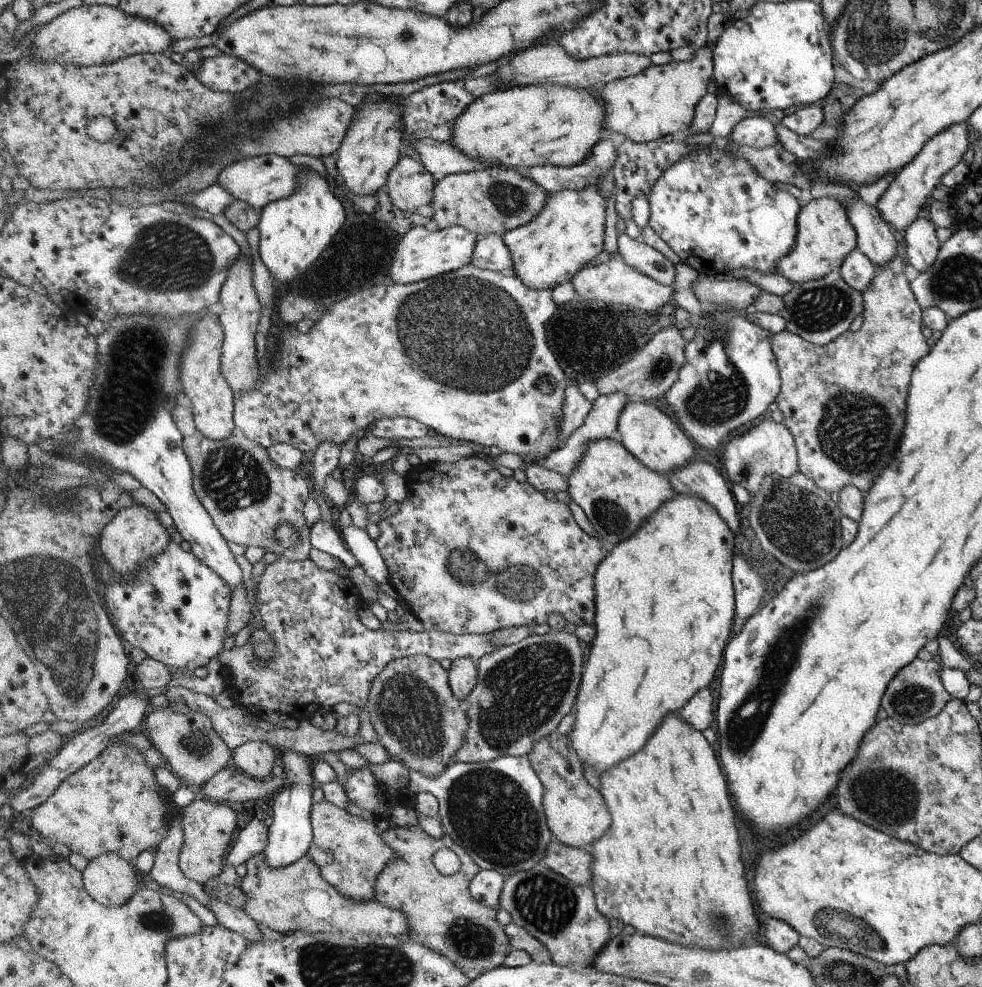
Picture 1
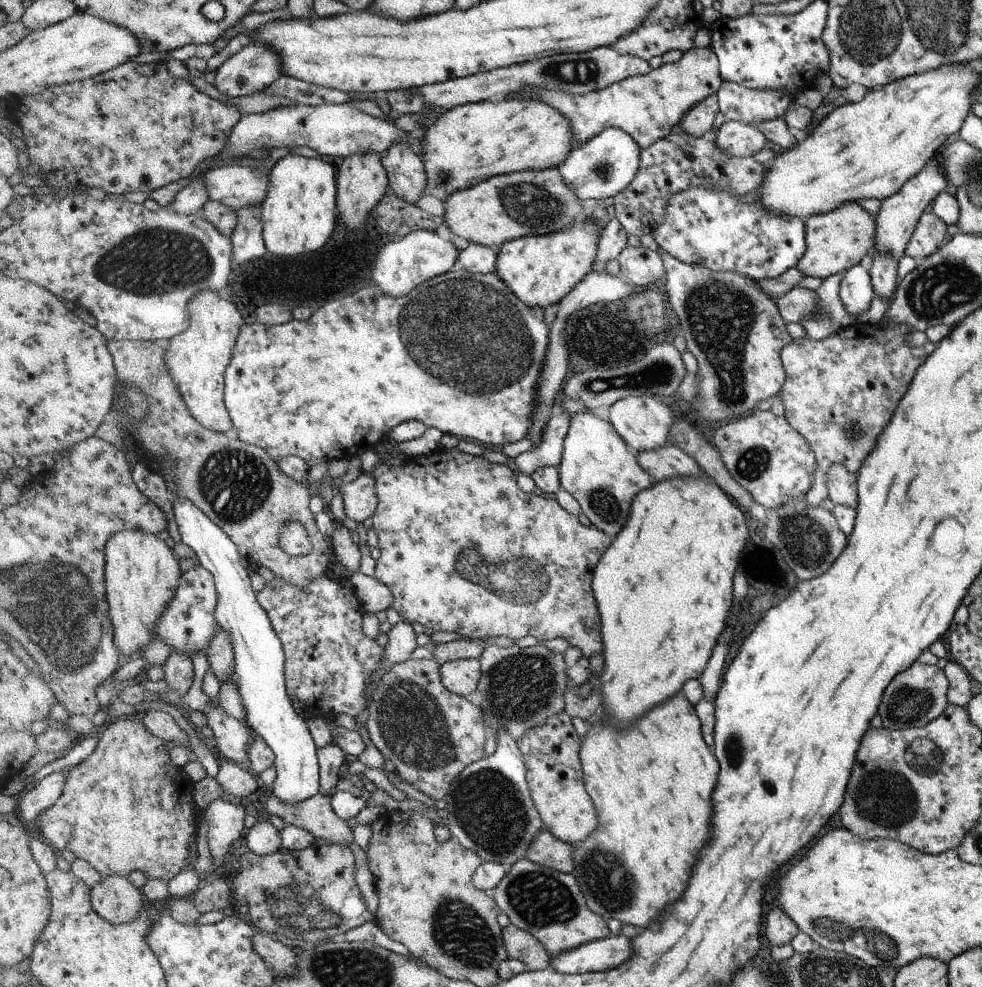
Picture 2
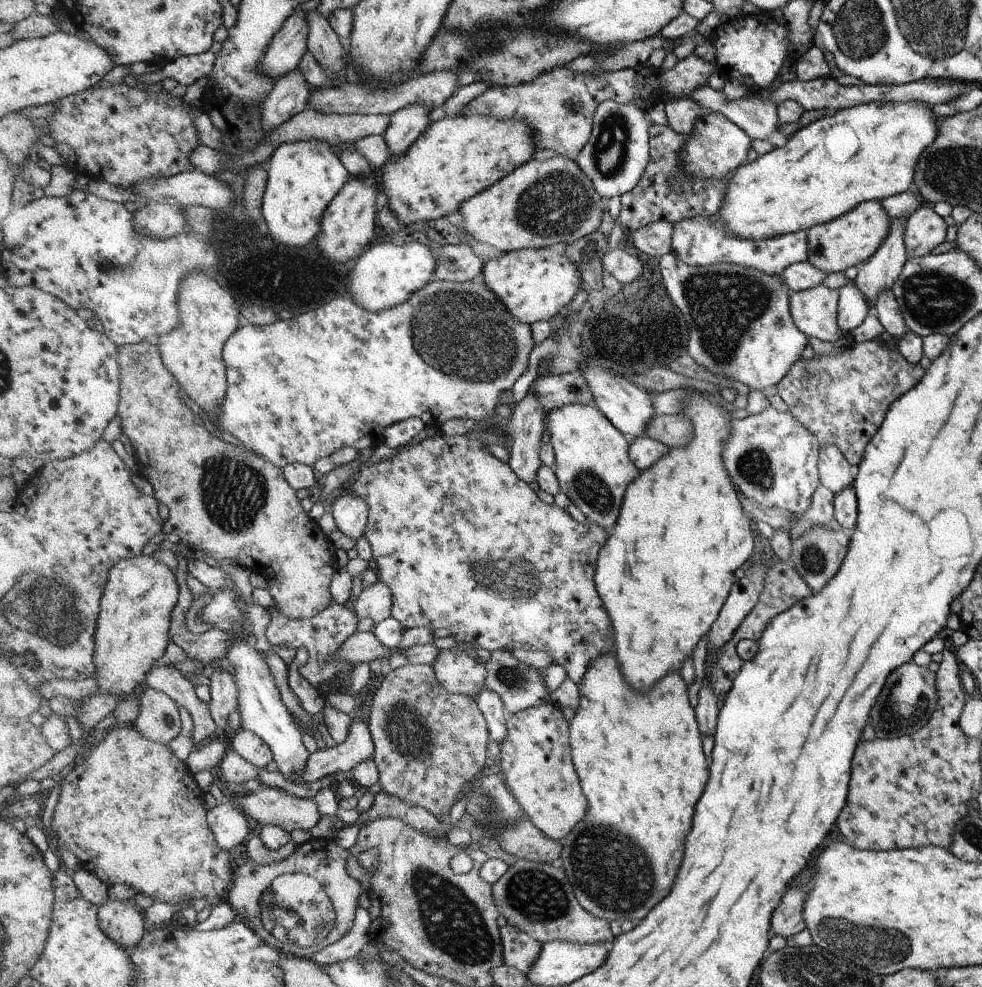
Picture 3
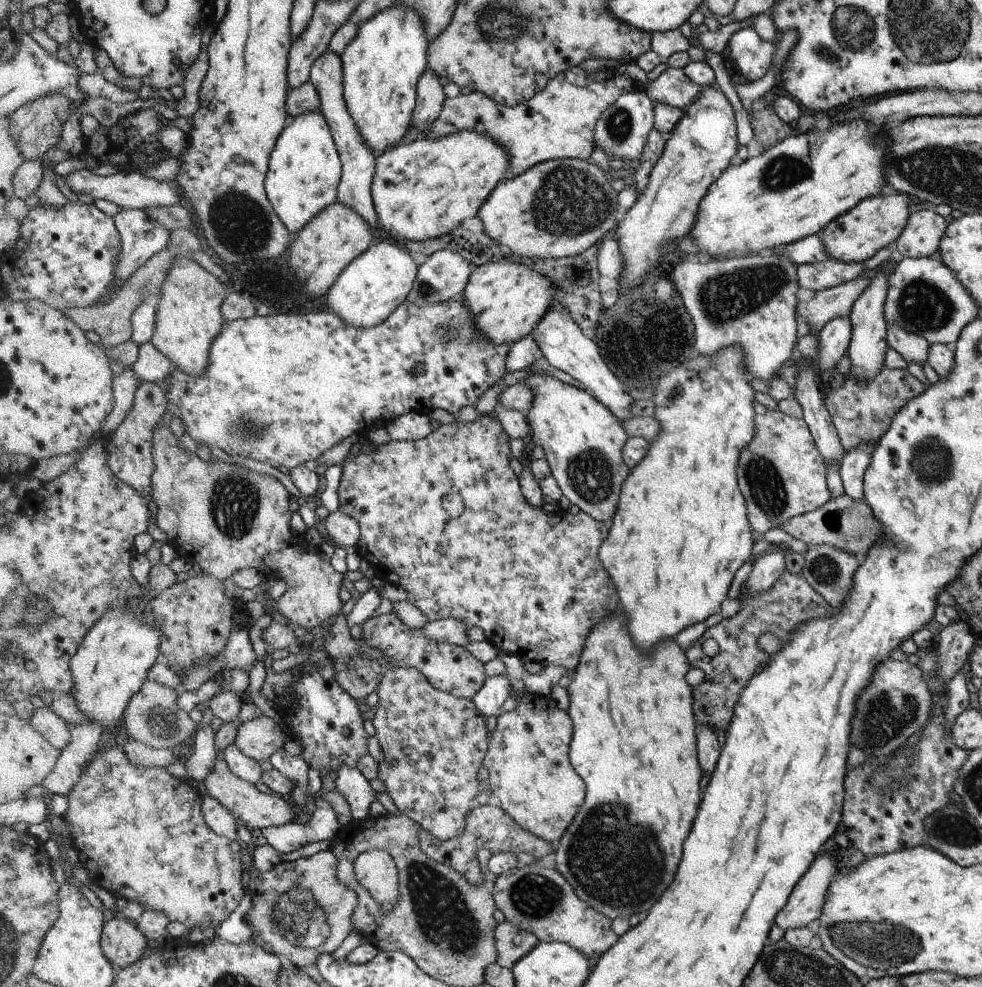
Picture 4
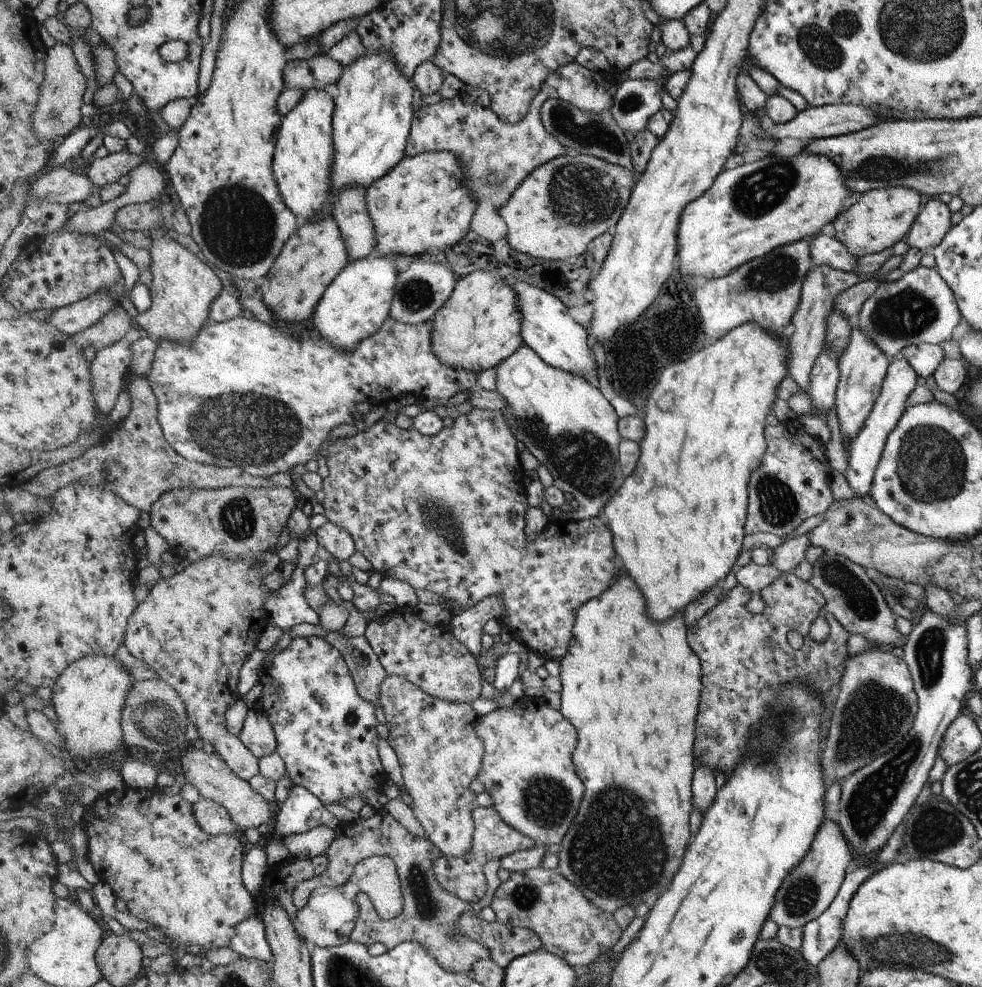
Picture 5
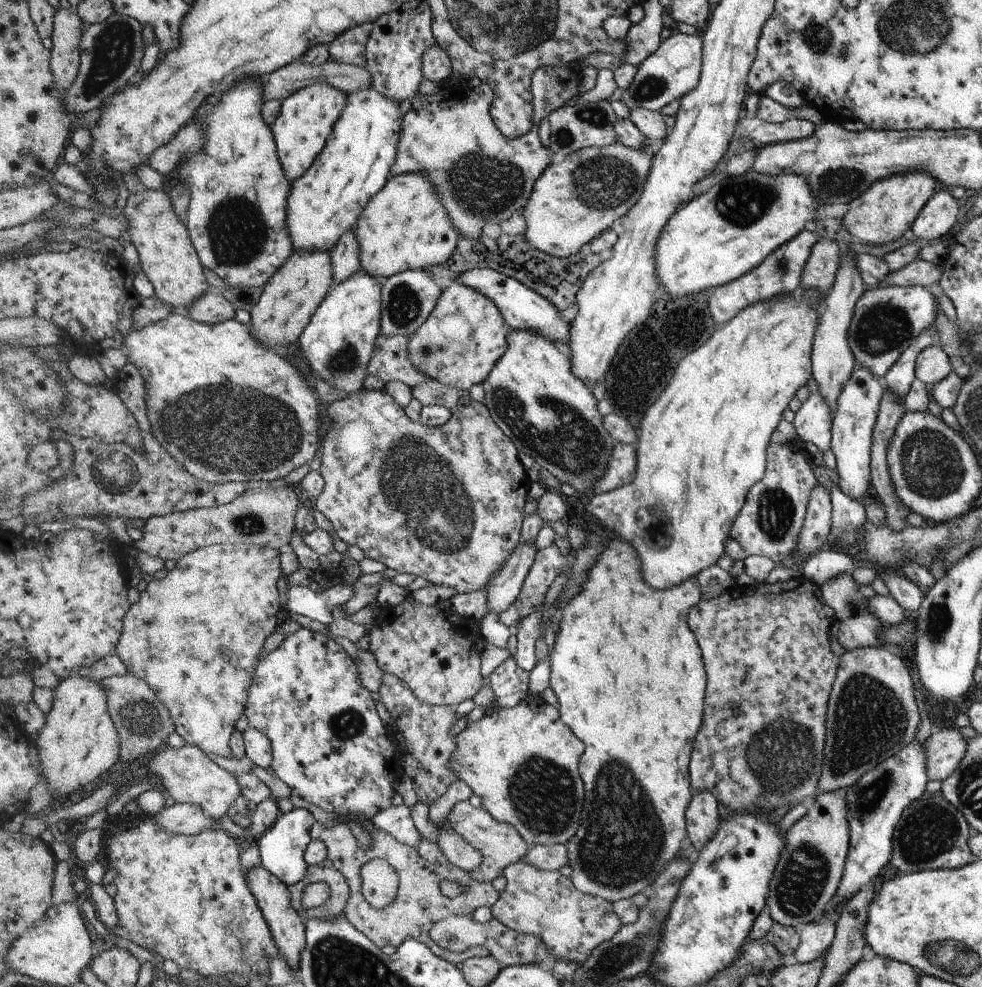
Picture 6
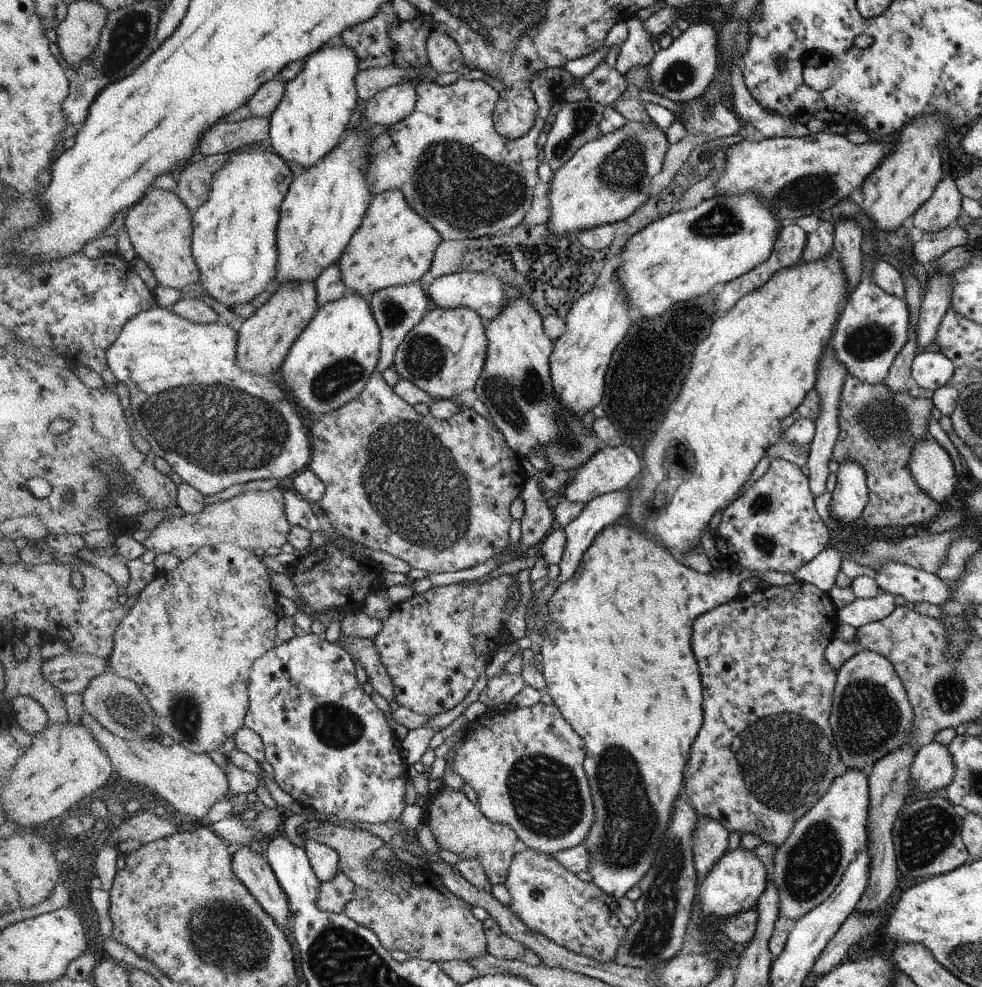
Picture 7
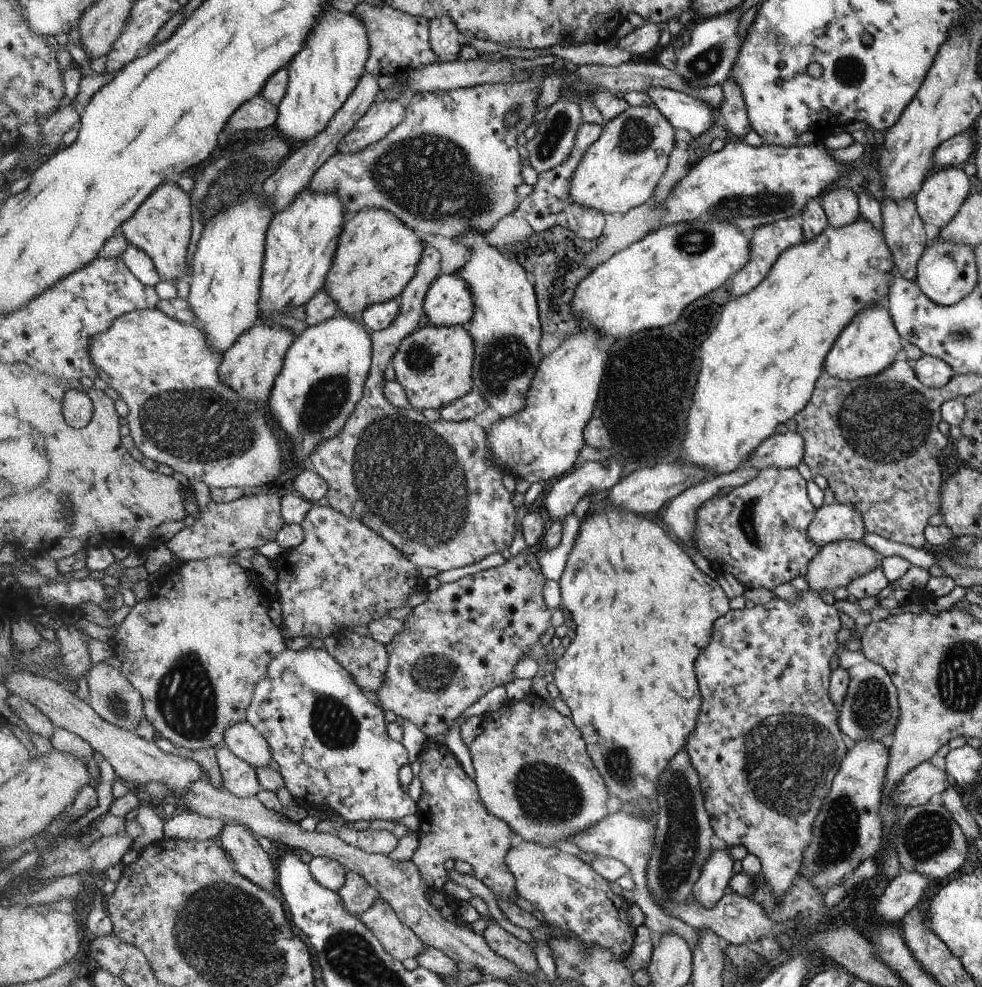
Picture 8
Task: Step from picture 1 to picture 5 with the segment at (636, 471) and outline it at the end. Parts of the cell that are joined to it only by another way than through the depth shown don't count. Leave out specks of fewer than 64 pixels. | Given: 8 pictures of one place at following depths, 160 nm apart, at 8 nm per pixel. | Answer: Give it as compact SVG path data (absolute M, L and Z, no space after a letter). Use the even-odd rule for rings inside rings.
M522 344L516 353L496 367L495 390L506 401L506 406L500 411L505 414L505 420L518 437L519 444L535 456L539 464L546 466L556 488L564 494L572 494L578 501L579 507L574 518L579 521L600 515L625 482L620 463L622 438L618 428L619 417L609 401L609 393L591 386L580 375L552 366L526 344Z

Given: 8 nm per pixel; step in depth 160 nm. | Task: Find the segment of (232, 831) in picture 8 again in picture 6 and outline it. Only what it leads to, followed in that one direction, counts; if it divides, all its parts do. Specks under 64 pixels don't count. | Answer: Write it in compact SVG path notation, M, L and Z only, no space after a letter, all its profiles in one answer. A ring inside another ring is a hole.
M261 864L251 868L246 873L246 878L249 879L250 890L253 891L254 898L257 898L258 906L261 906L262 914L265 921L269 923L270 930L273 933L273 939L277 943L278 950L281 954L286 955L286 961L291 967L299 968L301 954L307 944L305 935L305 925L303 919L300 918L298 912L294 910L290 903L290 893L288 886L269 870L266 870Z

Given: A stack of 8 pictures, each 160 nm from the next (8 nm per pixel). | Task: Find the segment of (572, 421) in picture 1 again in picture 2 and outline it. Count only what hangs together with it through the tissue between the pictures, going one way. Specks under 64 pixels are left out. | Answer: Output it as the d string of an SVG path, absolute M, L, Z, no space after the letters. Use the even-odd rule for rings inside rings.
M562 396L559 397L552 404L550 419L542 430L540 444L513 459L522 474L531 476L532 472L536 472L536 468L540 468L540 466L555 467L560 465L565 437L568 434L573 415L562 409L563 398Z

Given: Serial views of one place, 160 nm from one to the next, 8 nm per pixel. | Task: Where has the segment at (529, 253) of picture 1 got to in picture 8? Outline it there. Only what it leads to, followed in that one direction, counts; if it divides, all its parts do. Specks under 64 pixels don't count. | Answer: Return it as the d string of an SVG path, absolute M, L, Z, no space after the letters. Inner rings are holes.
M424 323L413 333L410 333L391 361L395 370L395 380L398 381L406 391L407 402L410 408L422 411L424 408L440 410L451 402L464 397L474 390L473 384L473 362L475 361L475 344L468 329L464 326L454 325L449 327L433 327Z

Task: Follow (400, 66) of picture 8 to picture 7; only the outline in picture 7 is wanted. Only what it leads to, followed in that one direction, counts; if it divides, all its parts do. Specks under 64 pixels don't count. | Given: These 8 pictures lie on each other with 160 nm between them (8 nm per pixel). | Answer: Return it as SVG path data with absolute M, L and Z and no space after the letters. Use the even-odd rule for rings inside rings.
M386 8L378 10L378 14L369 21L358 26L350 26L338 38L340 44L354 50L360 63L360 70L392 65L392 48L396 44L388 36L390 26L399 24L399 18Z

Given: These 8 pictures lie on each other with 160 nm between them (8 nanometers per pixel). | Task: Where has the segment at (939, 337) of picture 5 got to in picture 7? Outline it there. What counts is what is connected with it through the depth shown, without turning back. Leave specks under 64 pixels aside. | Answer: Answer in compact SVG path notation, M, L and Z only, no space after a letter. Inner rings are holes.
M868 260L863 262L865 278L858 288L849 294L848 302L841 313L840 321L833 332L830 345L834 356L842 362L849 375L873 385L884 383L889 371L910 340L913 332L913 308L905 298L889 294L869 280Z

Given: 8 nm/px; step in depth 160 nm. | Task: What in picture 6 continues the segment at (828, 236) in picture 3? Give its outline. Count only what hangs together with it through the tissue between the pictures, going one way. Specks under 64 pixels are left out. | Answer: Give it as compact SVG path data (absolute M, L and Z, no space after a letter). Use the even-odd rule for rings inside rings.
M914 169L913 172L881 178L880 181L873 182L873 185L857 199L849 202L849 210L844 218L840 219L840 223L844 224L853 237L864 242L864 244L876 244L878 246L898 240L906 230L912 228L913 222L917 220L921 210L928 204L930 196L936 192L936 184L938 184L938 180L924 169Z

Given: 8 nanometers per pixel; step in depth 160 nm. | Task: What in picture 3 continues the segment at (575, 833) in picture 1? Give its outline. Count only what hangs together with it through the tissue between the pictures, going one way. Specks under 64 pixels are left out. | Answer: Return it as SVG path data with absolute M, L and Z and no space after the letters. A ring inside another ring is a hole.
M549 701L509 715L507 730L505 740L498 741L500 772L524 811L524 819L533 822L548 838L562 842L584 818L588 808L573 764L570 724L561 707Z

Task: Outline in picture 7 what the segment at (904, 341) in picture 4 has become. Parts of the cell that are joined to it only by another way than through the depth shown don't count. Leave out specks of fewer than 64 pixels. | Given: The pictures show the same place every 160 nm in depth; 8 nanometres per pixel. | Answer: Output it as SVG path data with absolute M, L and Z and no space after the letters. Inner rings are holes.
M941 352L918 353L911 365L911 379L920 389L936 391L948 385L955 372L952 360Z

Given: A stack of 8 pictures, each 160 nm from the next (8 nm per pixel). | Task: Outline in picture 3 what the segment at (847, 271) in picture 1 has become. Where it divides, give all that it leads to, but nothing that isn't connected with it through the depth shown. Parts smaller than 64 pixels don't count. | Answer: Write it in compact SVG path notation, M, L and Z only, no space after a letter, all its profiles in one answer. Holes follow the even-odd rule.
M856 284L842 287L839 290L837 306L837 323L843 337L848 337L851 330L860 326L870 314L869 300Z

